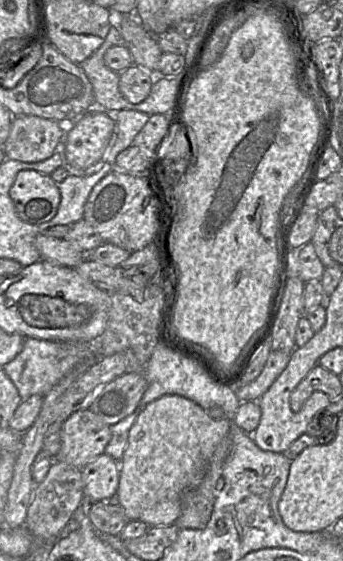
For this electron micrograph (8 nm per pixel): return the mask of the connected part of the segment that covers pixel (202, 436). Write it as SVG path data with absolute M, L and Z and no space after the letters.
M166 394L147 404L142 412L138 415L137 419L129 430L127 446L120 462L119 484L115 494L115 501L123 508L128 519L130 521L142 521L149 527L173 525L180 515L183 494L188 489L197 486L202 481L215 448L219 442L228 435L229 428L230 421L227 418L213 419L197 403L180 395Z

